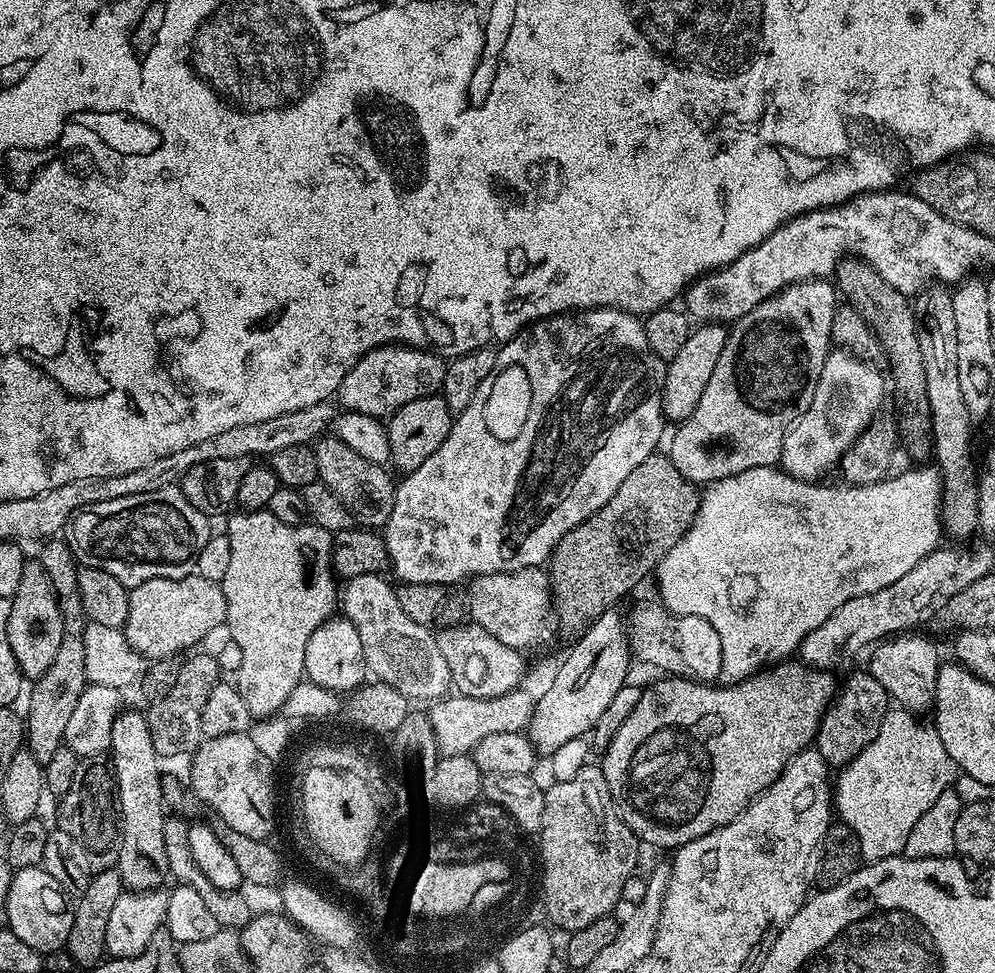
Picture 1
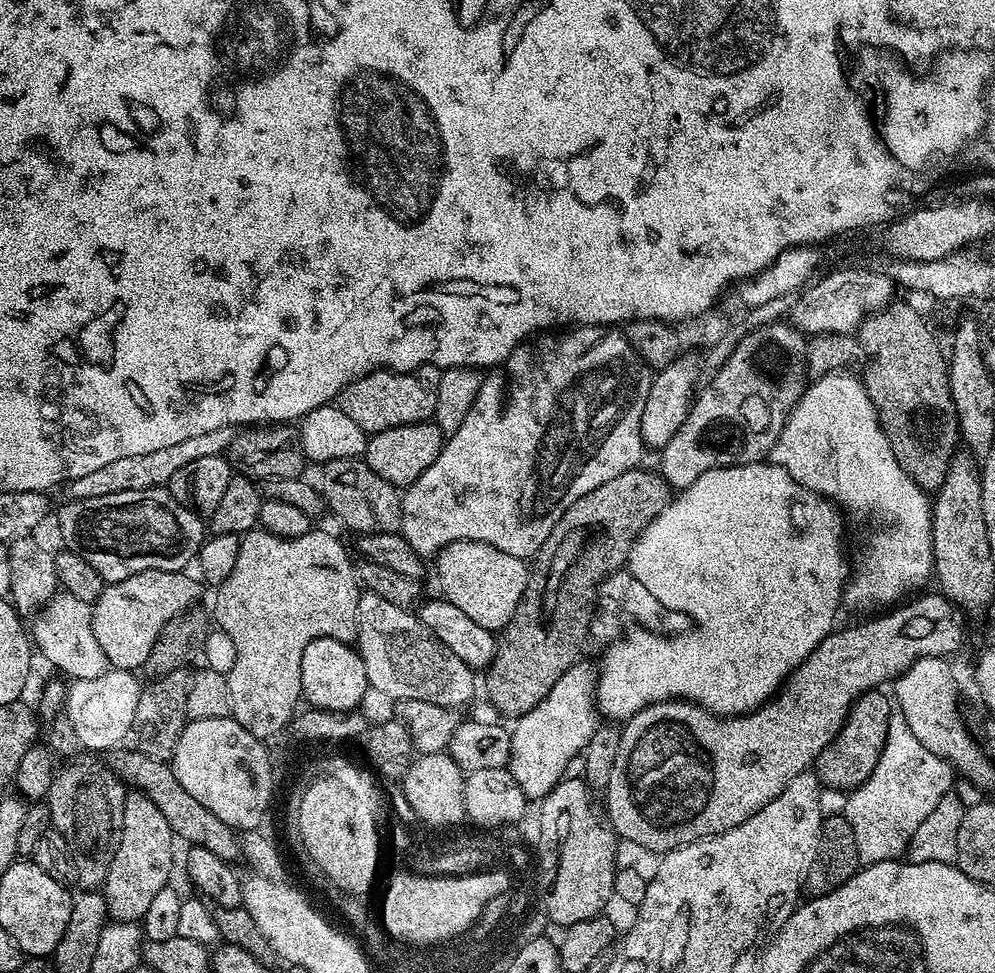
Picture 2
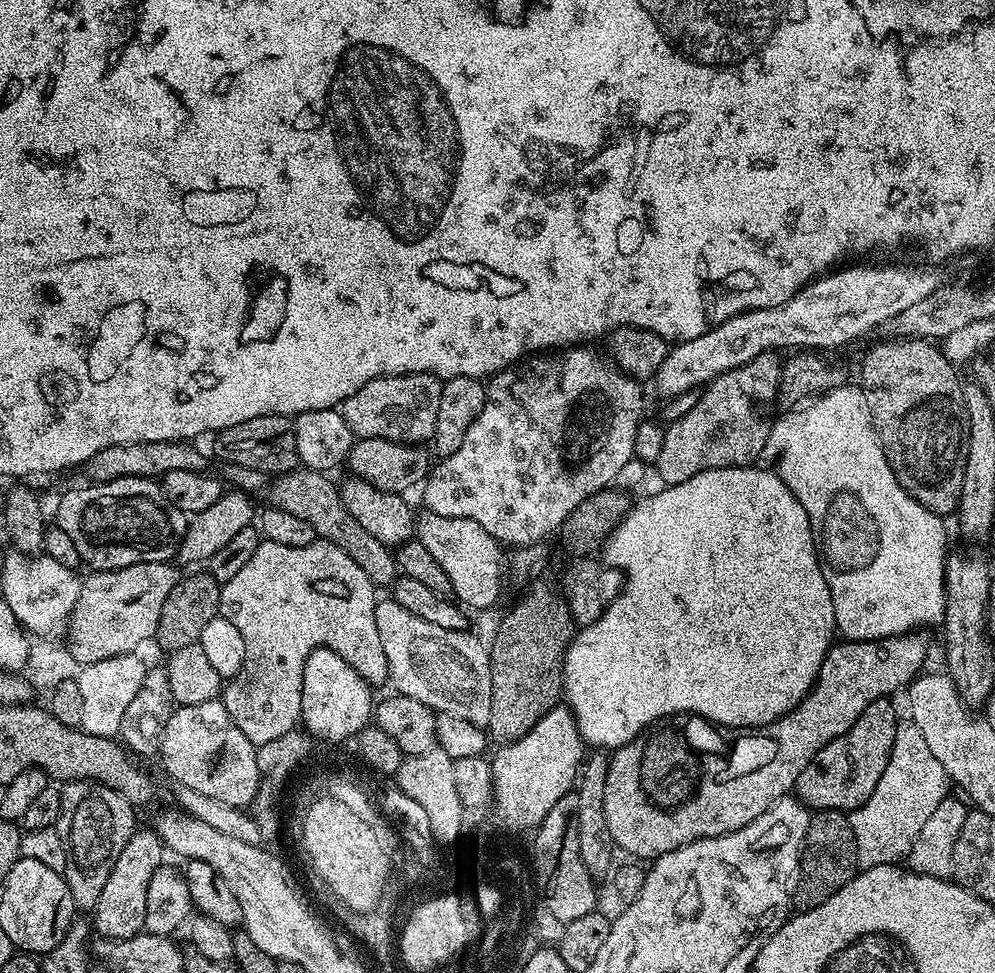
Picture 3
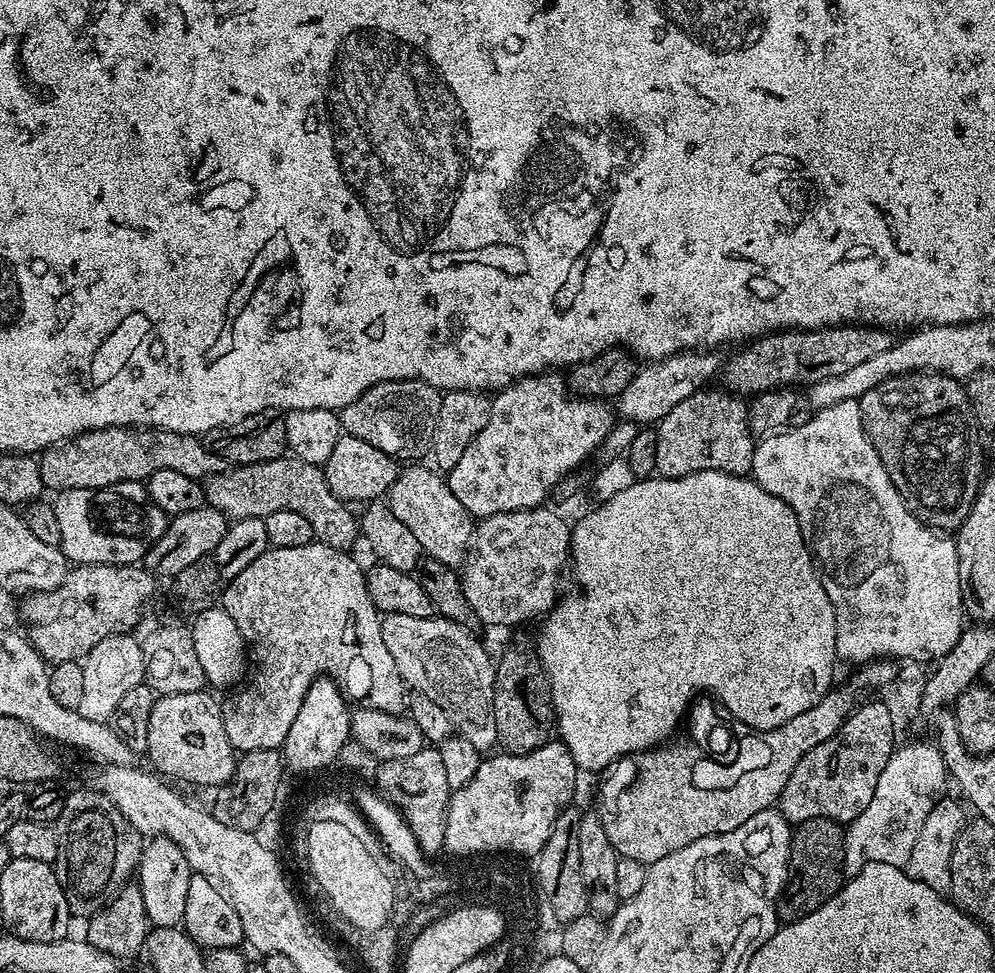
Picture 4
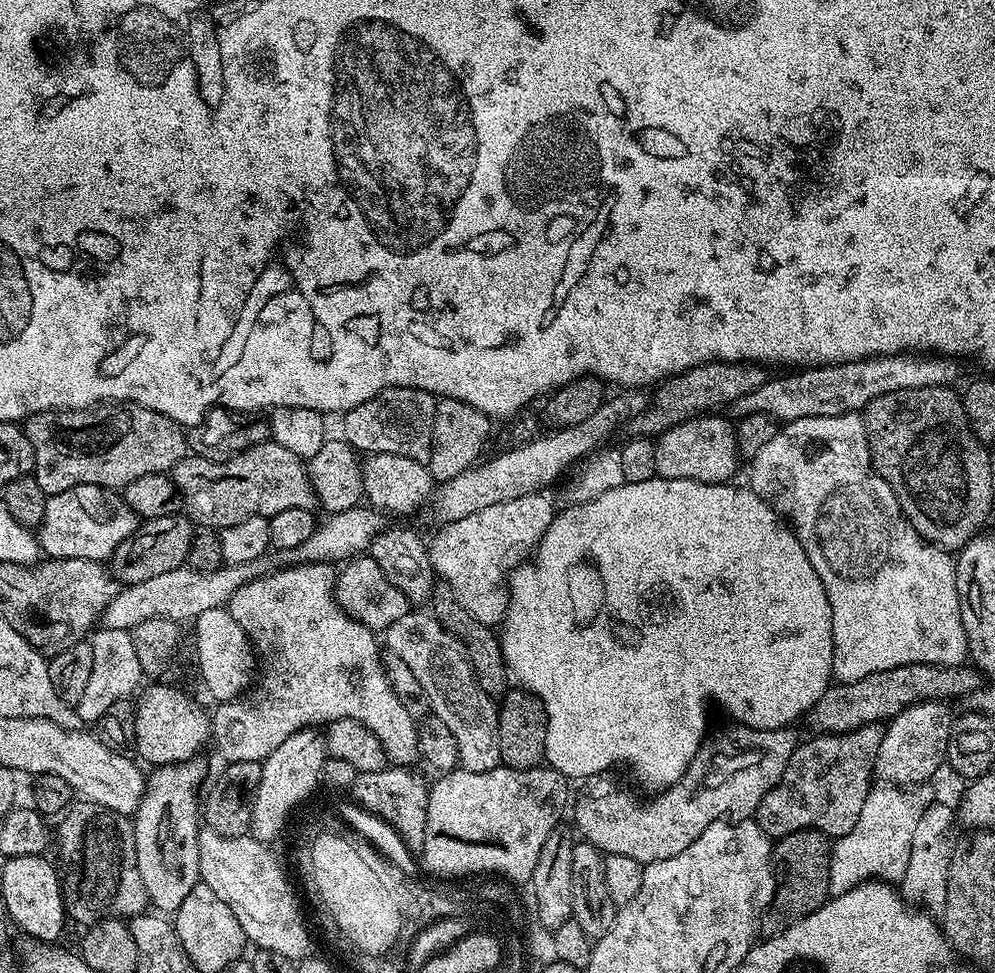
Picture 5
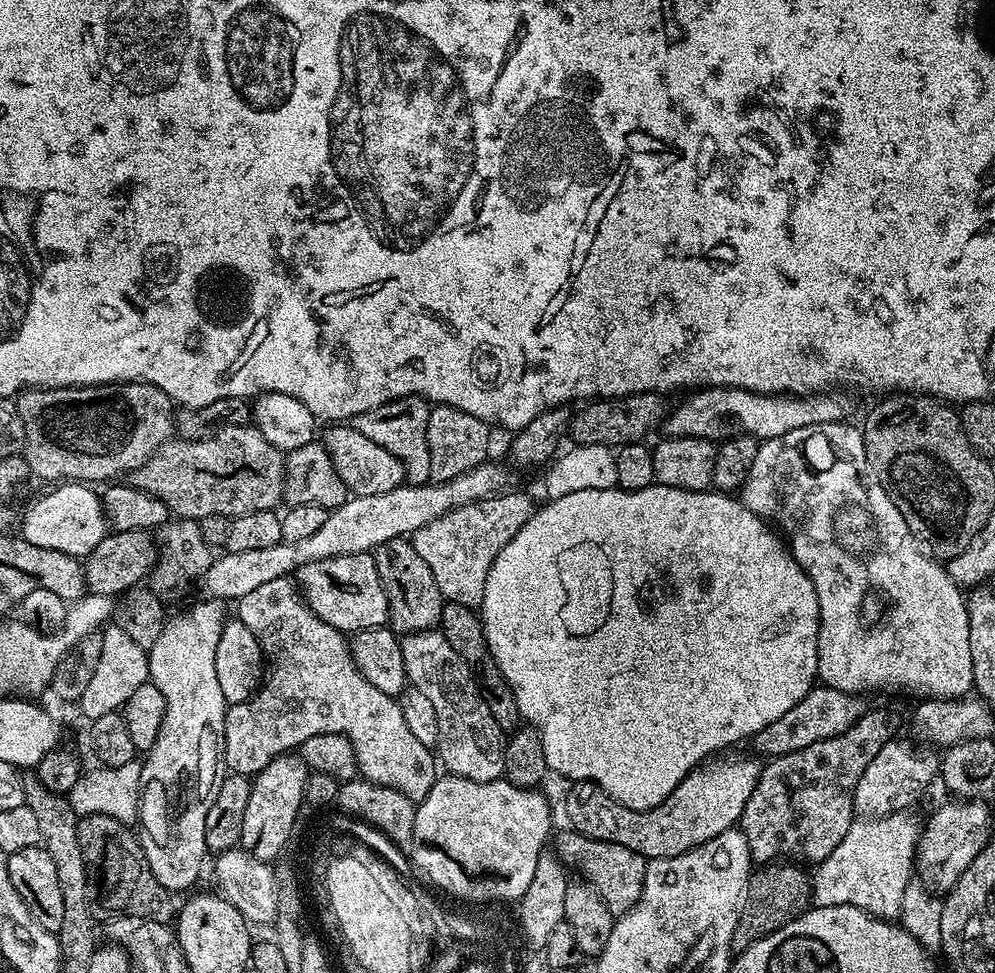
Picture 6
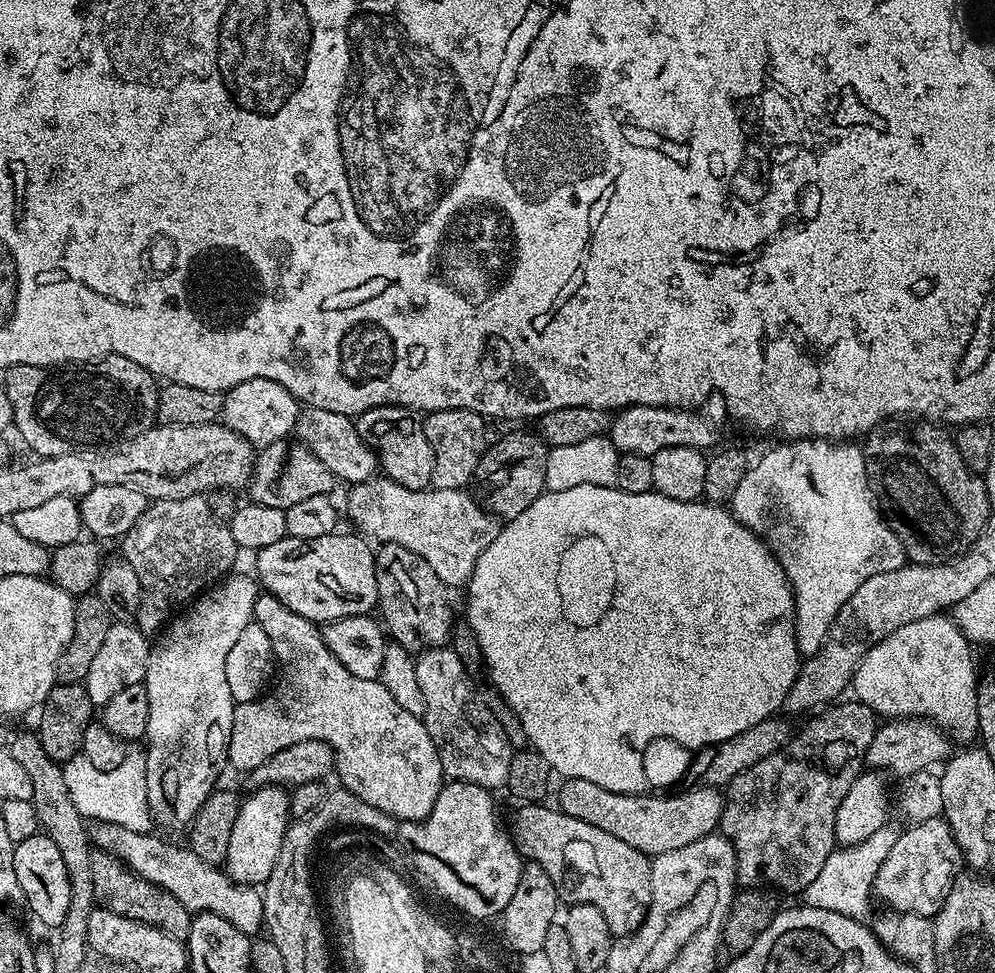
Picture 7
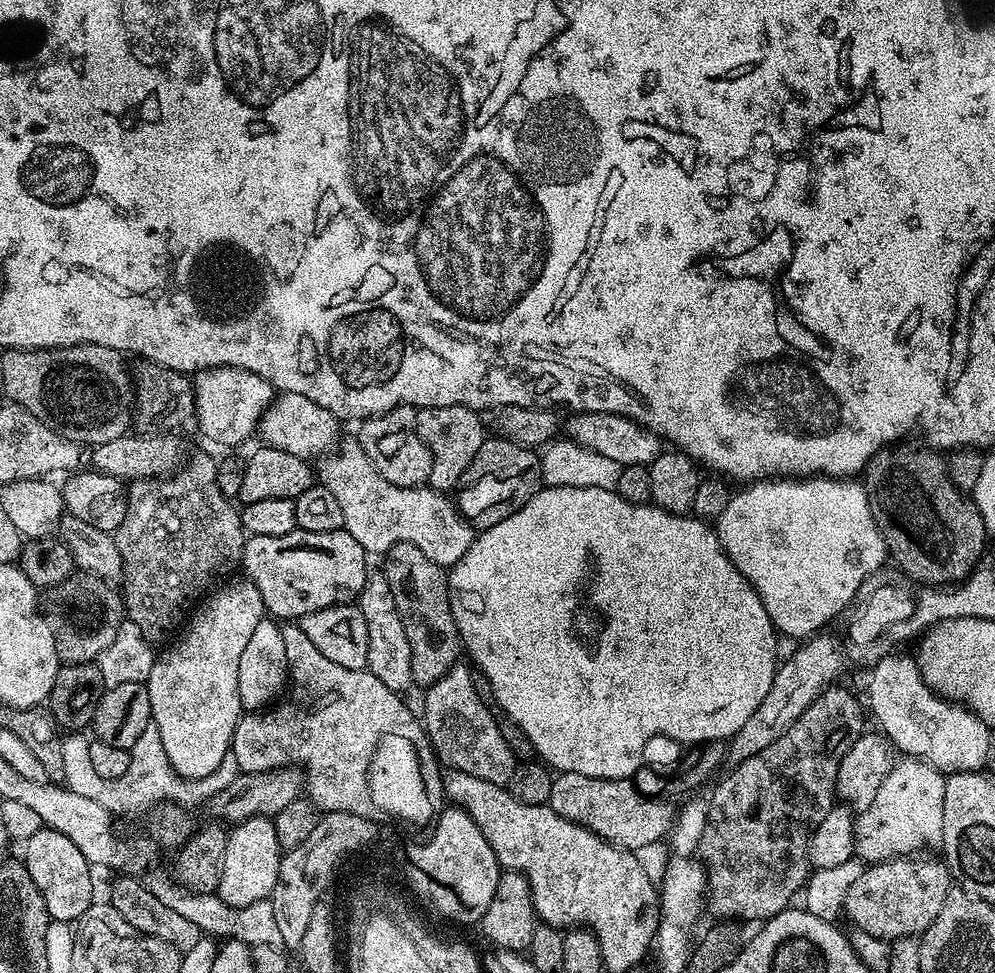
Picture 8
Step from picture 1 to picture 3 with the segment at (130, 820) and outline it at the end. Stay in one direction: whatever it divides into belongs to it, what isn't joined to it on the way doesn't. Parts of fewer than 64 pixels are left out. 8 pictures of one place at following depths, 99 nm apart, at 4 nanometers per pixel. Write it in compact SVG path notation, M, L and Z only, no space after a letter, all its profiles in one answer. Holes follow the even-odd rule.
M136 830L125 844L122 854L114 863L113 870L98 897L98 902L90 912L90 920L95 931L105 940L128 940L144 931L146 922L146 890L150 878L162 867L160 860L166 856L166 849L155 831Z

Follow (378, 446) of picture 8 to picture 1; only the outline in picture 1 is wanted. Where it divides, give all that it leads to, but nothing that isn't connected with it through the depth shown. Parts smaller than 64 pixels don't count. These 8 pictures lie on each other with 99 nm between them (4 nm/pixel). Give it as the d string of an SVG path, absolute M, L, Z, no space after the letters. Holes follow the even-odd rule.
M383 344L367 352L356 365L342 378L342 386L338 386L335 399L341 409L370 414L377 418L391 417L393 412L406 406L406 402L414 402L416 398L426 398L437 395L443 389L446 378L445 357L428 351L427 348L409 348L406 344Z

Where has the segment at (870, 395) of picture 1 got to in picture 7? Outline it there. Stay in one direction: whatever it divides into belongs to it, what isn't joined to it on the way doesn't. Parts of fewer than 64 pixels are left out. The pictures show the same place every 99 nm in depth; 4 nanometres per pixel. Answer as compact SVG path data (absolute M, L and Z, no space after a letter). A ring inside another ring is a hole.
M790 440L776 442L760 461L749 463L746 478L738 482L730 501L732 517L767 544L776 556L796 598L796 645L801 657L815 655L854 588L880 571L898 570L906 564L904 547L894 534L872 491L863 451L852 442ZM951 615L924 616L902 625L870 649L853 675L850 688L852 692L856 691L855 699L859 703L870 706L881 717L923 718L951 734L957 741L972 742L978 736L978 671L976 672L976 660L972 657L972 651L973 645L952 621Z

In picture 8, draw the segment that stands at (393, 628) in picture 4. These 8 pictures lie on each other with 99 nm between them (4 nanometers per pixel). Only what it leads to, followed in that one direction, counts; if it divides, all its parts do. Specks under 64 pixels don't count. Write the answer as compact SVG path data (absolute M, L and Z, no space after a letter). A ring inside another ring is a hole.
M458 662L442 674L438 682L427 685L424 716L422 712L424 731L433 752L448 768L457 768L466 774L474 774L474 778L486 778L486 782L506 786L518 761L510 746L506 746L502 730L498 730L493 709L484 705L484 700L472 681L471 671L473 669L467 663Z

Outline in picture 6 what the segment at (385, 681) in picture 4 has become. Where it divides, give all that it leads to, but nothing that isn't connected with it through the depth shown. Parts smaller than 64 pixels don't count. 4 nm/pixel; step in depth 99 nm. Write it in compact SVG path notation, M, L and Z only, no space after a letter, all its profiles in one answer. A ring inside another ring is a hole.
M289 577L274 578L274 582L266 582L250 590L250 594L242 597L235 608L235 615L246 626L246 630L258 638L271 671L251 700L233 704L225 711L222 760L229 773L255 777L275 756L291 753L306 738L314 738L314 734L342 734L354 746L360 767L359 775L363 779L390 786L406 794L406 798L413 802L424 800L426 794L430 794L438 779L438 760L433 749L422 746L422 742L414 738L414 733L406 726L406 718L402 718L399 703L362 678L345 633L322 622L322 618L310 610L299 587Z

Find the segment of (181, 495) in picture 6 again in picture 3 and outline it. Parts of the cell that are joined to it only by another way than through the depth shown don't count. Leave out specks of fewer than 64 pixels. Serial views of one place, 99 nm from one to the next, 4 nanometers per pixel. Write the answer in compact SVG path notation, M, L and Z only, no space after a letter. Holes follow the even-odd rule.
M295 470L284 475L277 475L271 481L267 489L267 503L278 510L287 510L297 518L310 522L314 526L317 537L350 554L362 570L366 570L366 578L370 578L377 586L395 585L398 579L398 569L393 549L389 545L378 542L378 538L373 538L359 522L354 519L354 514L346 510L346 506L340 497L340 489L334 483L328 481L329 477L322 472L309 472L307 470Z

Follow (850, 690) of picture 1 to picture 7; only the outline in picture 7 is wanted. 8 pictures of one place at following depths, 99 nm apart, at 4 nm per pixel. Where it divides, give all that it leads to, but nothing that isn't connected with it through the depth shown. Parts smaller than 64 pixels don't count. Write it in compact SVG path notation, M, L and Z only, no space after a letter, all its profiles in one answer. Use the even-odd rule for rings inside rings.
M859 702L852 704L833 703L816 716L804 729L797 731L781 752L754 762L750 770L742 770L726 786L724 809L720 815L719 831L734 846L736 855L736 878L748 888L764 890L769 884L772 888L781 888L784 892L799 893L822 870L826 858L837 847L836 815L846 790L854 783L866 764L868 747L878 727L877 713L870 706Z

